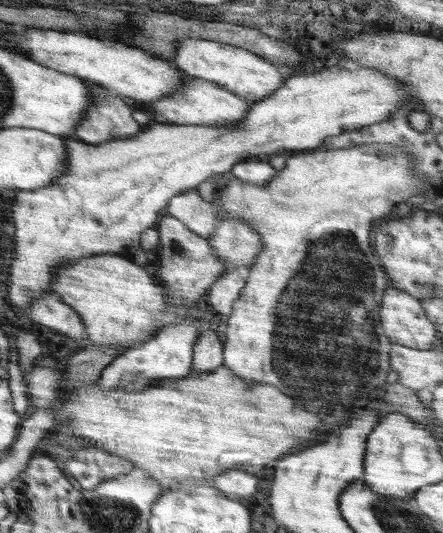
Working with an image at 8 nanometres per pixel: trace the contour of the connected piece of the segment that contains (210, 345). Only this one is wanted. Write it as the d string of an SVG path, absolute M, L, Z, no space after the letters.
M221 330L200 333L193 350L192 373L205 375L223 366L223 343Z

